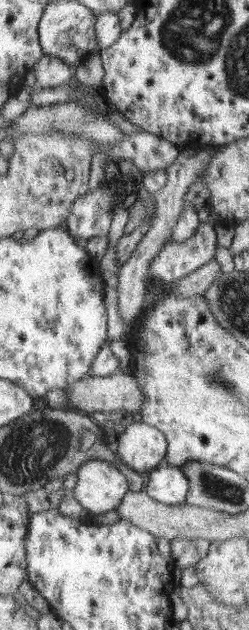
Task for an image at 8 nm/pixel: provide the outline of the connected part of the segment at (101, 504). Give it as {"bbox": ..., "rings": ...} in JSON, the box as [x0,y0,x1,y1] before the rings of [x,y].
{"bbox":[74,459,129,514],"rings":[[[101,459],[84,462],[78,470],[74,497],[92,514],[107,513],[121,506],[129,492],[127,477],[119,467]]]}

